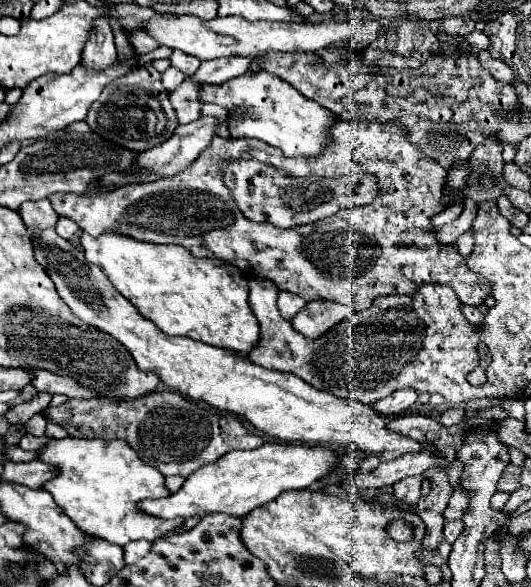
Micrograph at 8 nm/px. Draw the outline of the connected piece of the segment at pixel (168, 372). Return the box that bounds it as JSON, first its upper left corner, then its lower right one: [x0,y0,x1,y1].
[29,228,419,472]

